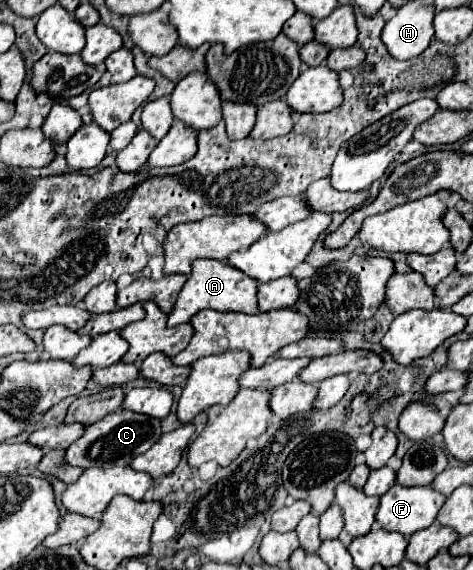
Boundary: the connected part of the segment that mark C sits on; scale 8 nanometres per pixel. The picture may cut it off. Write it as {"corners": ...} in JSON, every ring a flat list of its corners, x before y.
{"corners":[[118,410,118,412,106,414,102,420,90,424,84,430,84,434,74,444,70,444,66,448,64,458,70,466,78,466,78,468,128,466,128,462,134,456,144,454,150,446,154,446,160,440,160,436,162,436,162,432,160,432,160,420,158,418,132,414,130,410]]}

